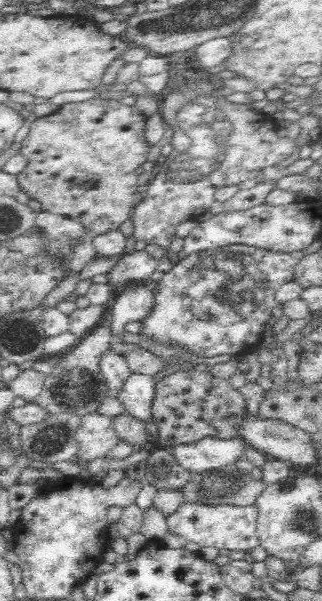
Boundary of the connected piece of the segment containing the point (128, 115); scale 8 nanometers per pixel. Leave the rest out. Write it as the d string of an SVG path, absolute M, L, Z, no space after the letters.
M93 97L92 99L82 102L63 104L54 113L44 118L38 118L32 122L28 136L21 143L22 147L20 148L20 153L26 158L27 162L26 167L19 172L19 174L16 174L17 182L21 189L29 194L29 198L38 200L41 203L42 210L58 214L59 216L67 216L73 221L80 222L85 229L92 230L95 235L117 230L123 223L129 222L132 216L132 209L134 208L133 202L135 202L133 195L137 192L138 186L138 175L135 173L135 170L137 170L143 162L147 162L147 154L149 154L150 148L145 137L145 128L146 116L136 105L127 106L121 101L101 99L99 97Z

